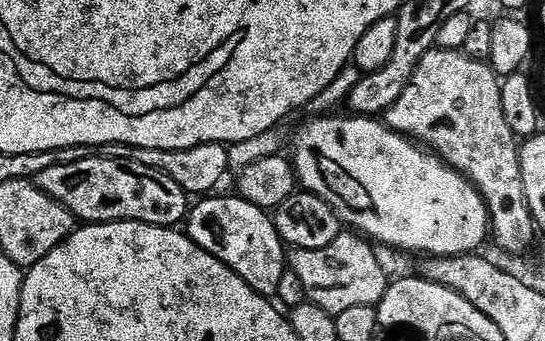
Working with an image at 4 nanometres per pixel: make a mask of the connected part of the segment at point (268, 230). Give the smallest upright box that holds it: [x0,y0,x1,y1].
[188,197,288,297]

